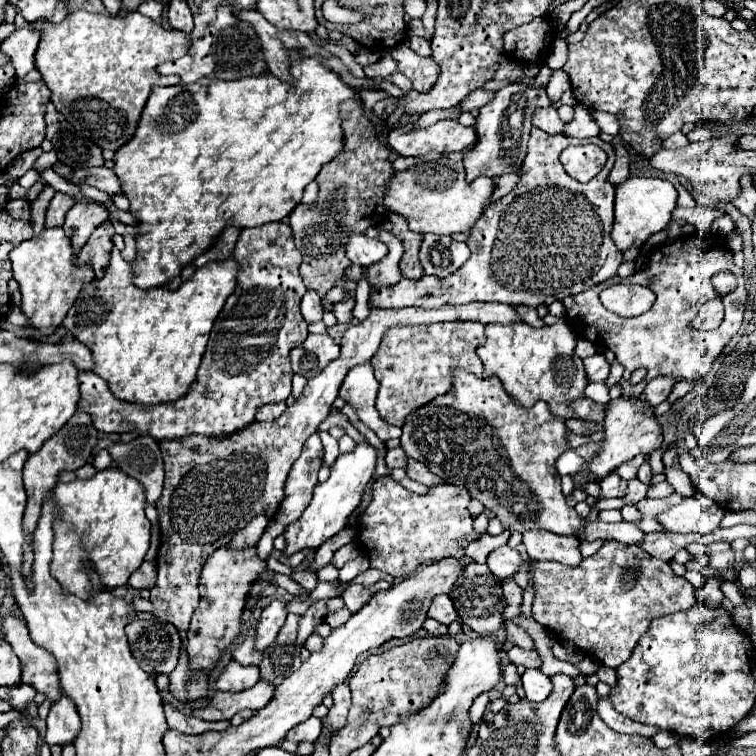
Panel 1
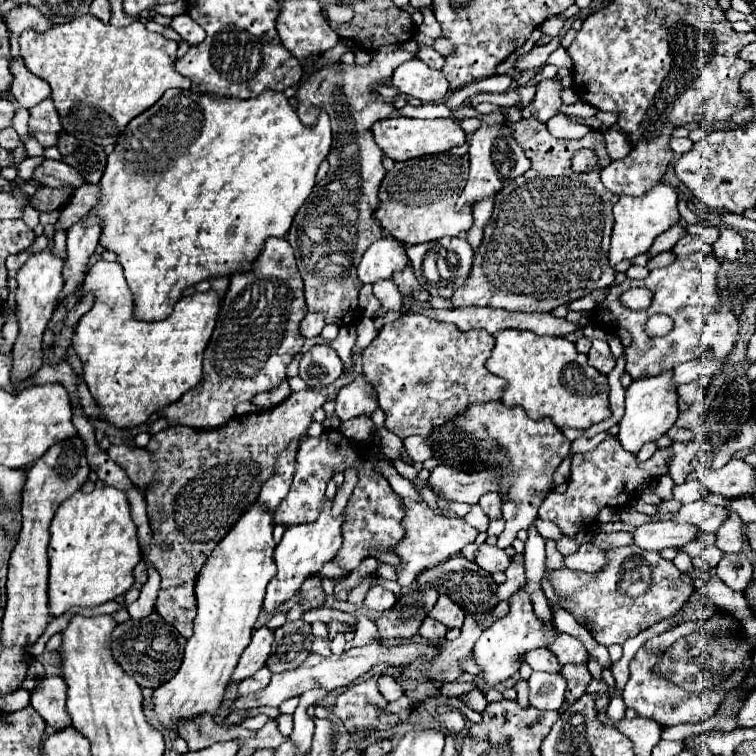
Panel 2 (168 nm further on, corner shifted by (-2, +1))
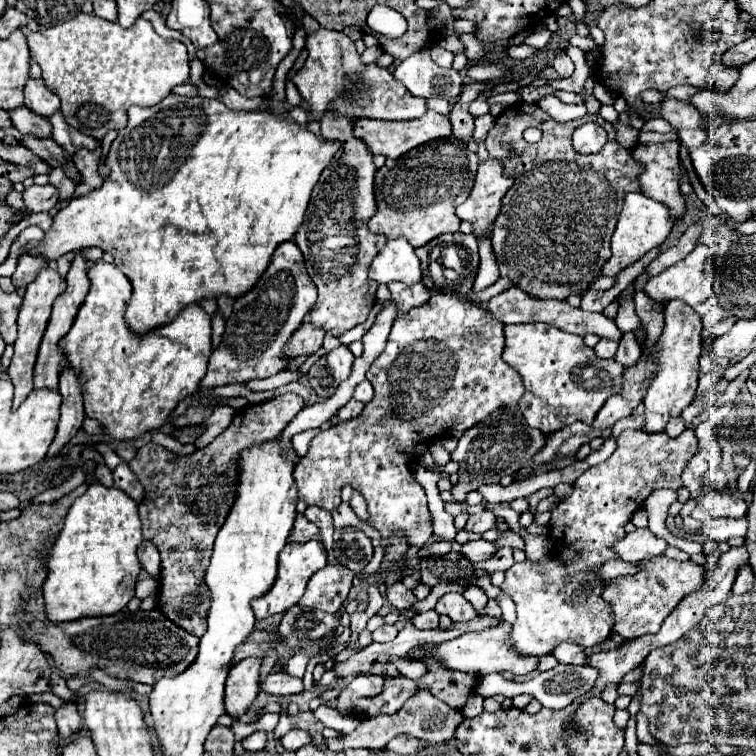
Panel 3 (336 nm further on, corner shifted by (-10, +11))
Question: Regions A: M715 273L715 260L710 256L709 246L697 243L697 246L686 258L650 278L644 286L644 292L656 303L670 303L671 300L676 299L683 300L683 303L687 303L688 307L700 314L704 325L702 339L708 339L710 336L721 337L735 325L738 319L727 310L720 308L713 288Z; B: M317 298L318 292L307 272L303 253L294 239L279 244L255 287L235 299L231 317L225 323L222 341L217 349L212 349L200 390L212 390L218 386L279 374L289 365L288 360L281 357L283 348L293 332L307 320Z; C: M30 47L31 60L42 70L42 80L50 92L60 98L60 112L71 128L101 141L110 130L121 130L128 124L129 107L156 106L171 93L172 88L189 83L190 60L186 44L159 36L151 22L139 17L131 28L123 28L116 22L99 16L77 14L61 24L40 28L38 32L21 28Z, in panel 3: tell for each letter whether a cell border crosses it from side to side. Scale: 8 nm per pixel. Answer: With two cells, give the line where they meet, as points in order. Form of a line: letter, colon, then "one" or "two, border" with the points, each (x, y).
A: one
B: one
C: one

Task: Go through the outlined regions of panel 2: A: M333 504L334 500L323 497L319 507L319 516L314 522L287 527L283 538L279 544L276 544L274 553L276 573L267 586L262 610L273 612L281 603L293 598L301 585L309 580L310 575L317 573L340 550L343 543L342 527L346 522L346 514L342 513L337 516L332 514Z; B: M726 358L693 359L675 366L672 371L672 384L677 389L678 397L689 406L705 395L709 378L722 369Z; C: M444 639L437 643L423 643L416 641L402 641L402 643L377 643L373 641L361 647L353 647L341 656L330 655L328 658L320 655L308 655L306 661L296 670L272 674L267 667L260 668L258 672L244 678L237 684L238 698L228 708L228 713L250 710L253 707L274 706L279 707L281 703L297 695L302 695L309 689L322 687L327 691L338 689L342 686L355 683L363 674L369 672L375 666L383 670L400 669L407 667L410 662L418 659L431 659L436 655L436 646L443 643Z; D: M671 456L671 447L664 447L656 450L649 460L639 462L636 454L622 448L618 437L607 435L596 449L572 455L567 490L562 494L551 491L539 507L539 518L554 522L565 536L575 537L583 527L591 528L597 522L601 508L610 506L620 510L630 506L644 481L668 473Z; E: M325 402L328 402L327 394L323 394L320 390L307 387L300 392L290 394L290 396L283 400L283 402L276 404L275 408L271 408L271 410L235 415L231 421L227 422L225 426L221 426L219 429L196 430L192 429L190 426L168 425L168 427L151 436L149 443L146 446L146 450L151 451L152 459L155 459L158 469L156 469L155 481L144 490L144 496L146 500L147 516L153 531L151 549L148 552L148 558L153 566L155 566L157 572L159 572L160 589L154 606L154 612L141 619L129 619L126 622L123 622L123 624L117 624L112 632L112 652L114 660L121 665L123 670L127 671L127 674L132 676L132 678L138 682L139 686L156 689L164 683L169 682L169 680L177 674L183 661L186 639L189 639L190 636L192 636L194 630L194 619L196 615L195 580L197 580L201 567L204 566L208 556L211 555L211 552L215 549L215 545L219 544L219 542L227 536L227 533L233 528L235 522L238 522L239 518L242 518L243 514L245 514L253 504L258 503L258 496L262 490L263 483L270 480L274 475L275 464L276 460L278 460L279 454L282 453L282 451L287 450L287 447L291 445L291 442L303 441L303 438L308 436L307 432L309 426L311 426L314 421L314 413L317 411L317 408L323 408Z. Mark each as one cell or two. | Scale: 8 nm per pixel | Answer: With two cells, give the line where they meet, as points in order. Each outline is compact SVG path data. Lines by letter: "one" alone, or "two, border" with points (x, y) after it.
A: one
B: two, border (708, 378), (700, 376), (689, 383), (681, 385), (677, 389)
C: two, border (272, 674), (269, 681), (257, 691), (238, 696)
D: one
E: two, border (154, 611), (170, 623), (185, 639)

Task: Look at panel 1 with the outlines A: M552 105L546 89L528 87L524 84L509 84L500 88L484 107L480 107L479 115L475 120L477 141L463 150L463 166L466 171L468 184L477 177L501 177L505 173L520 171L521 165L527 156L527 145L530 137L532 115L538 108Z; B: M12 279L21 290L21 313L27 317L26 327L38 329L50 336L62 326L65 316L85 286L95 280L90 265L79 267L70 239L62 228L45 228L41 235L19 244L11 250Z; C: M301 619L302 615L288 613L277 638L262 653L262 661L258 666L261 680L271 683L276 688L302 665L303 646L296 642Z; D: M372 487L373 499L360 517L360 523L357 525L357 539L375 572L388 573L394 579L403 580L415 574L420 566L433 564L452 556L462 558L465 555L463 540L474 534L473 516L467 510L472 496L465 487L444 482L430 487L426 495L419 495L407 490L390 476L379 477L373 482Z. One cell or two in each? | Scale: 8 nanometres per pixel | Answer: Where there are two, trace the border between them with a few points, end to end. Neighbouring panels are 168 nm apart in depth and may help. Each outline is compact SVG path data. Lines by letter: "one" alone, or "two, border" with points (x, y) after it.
A: one
B: one
C: one
D: one

